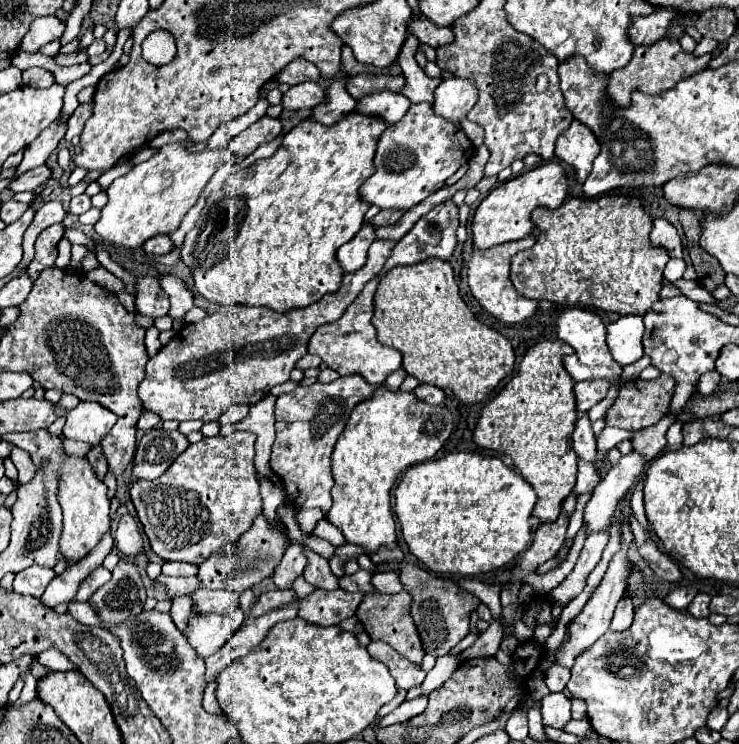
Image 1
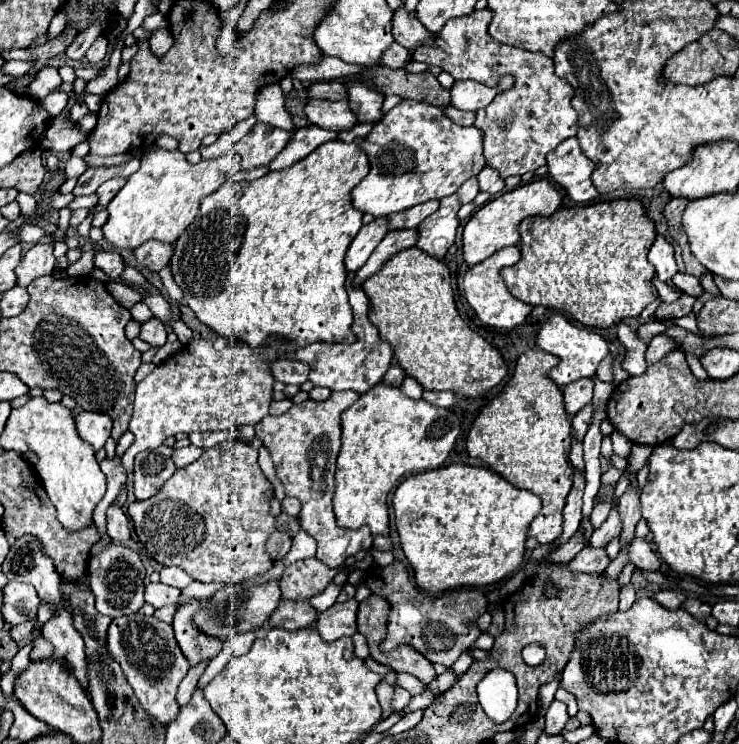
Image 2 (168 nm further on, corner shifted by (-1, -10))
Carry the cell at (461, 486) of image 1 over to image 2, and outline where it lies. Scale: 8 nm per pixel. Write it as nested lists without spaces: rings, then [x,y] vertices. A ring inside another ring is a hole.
[[[451,464],[407,476],[393,494],[401,548],[415,572],[415,584],[429,592],[485,588],[517,572],[525,556],[527,526],[541,510],[541,498],[515,488],[489,468]]]

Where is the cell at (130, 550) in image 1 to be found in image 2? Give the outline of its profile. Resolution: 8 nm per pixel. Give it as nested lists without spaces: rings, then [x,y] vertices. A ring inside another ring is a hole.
[[[113,502],[107,508],[107,534],[117,544],[125,544],[129,540],[129,536],[131,536],[129,518],[125,516],[123,508],[117,502]]]

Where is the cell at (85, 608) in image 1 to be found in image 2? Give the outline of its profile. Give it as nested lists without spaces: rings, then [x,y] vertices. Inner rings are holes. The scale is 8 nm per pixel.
[[[141,614],[115,618],[109,626],[107,648],[111,656],[119,660],[127,676],[127,682],[135,690],[135,696],[141,702],[141,706],[161,724],[173,722],[173,718],[177,718],[179,714],[175,692],[179,682],[185,678],[189,664],[185,662],[185,656],[181,654],[175,642],[171,624],[165,624],[155,620],[153,616],[141,616]]]

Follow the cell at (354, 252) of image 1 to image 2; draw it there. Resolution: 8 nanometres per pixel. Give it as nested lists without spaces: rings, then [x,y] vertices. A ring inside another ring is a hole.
[[[375,218],[373,222],[365,224],[347,250],[347,256],[345,256],[347,270],[349,272],[359,270],[367,262],[371,252],[377,248],[377,244],[385,238],[387,232],[389,232],[389,220],[387,218]]]

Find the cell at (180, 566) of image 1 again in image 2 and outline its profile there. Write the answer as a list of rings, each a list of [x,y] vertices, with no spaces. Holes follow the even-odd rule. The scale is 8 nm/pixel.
[[[163,566],[163,570],[159,572],[161,574],[161,582],[163,584],[169,584],[169,586],[175,586],[175,588],[185,588],[187,584],[191,584],[191,576],[185,574],[181,568],[173,568],[173,566]]]

